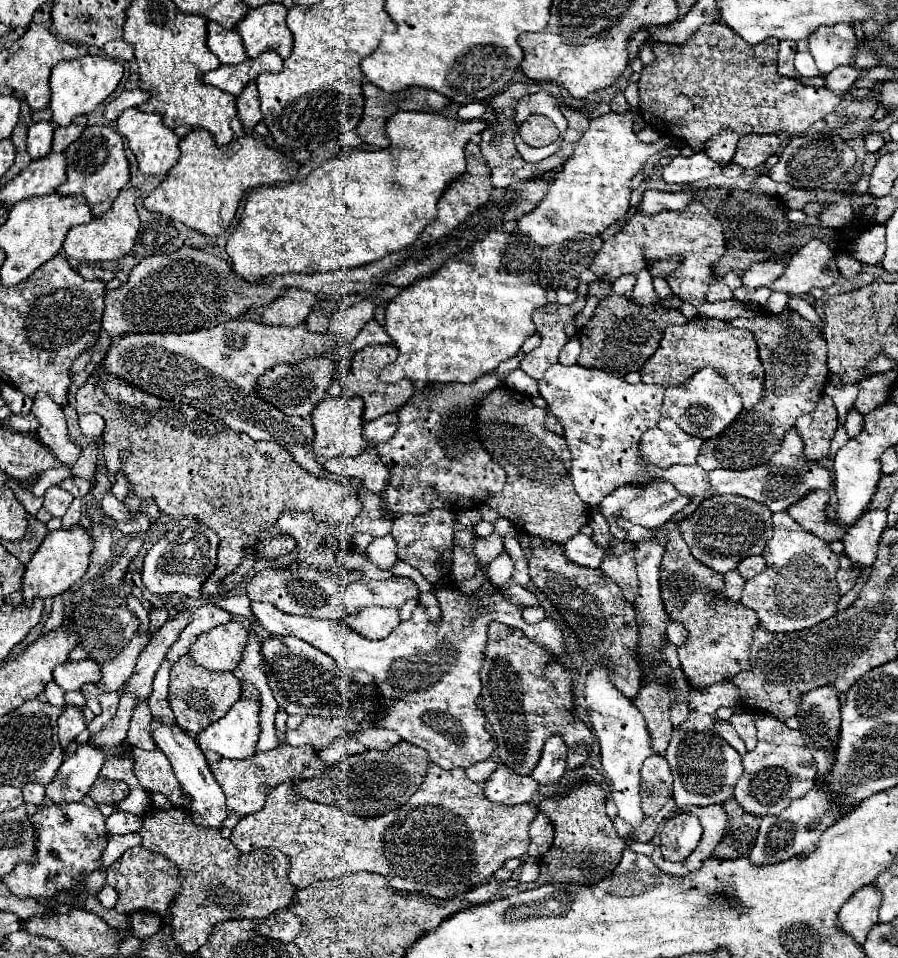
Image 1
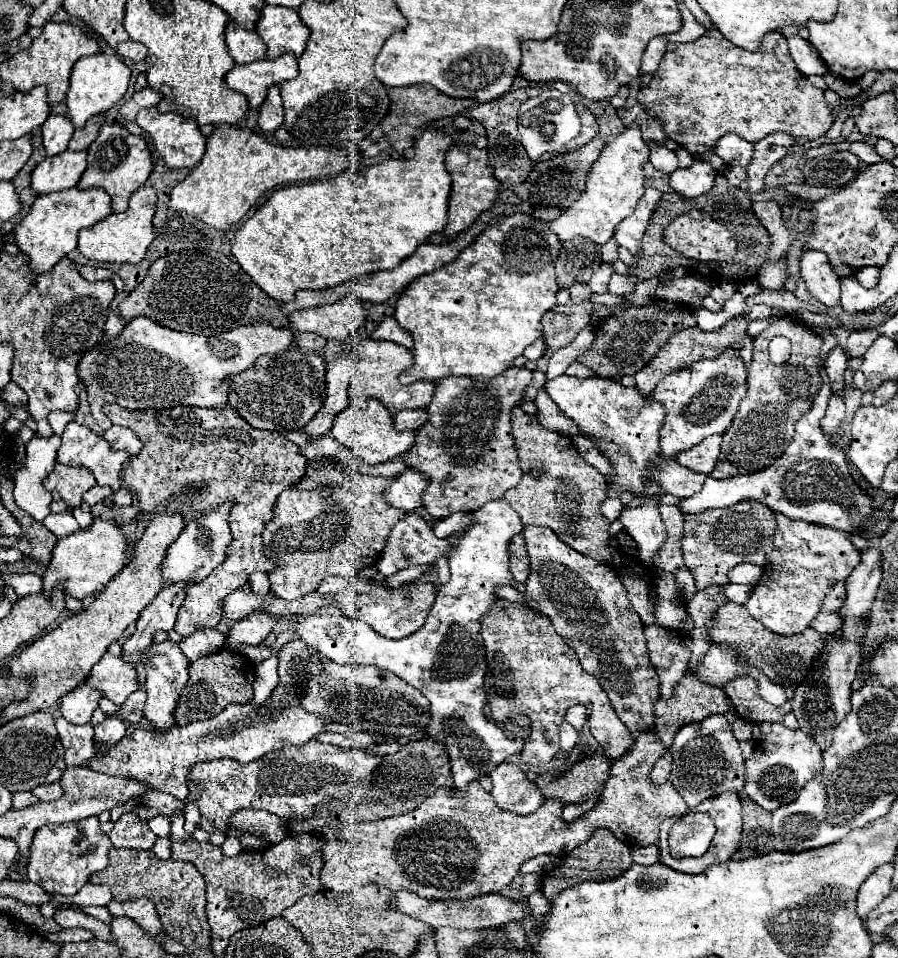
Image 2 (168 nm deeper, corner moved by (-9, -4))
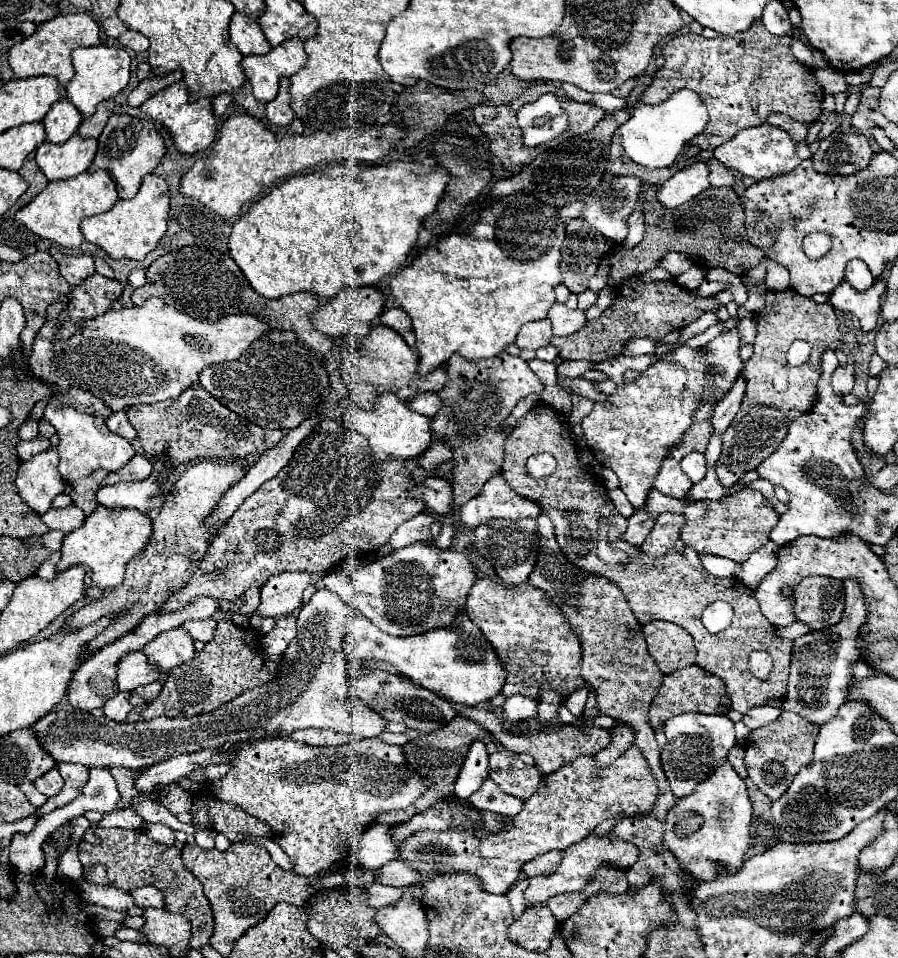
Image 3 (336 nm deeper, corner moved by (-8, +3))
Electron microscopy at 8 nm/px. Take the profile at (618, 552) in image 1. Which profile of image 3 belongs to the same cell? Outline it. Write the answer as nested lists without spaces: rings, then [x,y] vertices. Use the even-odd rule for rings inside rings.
[[[646,623],[642,625],[642,635],[652,657],[696,657],[692,637],[674,623]]]

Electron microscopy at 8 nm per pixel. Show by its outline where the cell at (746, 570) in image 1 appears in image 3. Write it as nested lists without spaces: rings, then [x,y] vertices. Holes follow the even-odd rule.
[[[698,553],[700,563],[704,565],[704,569],[710,575],[718,575],[718,577],[736,577],[740,573],[740,563],[726,559],[726,557],[716,557],[716,555],[706,555],[706,553]]]

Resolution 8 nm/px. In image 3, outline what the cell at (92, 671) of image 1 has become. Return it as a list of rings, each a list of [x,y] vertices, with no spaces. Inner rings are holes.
[[[132,651],[118,663],[118,689],[120,691],[134,691],[138,685],[154,683],[162,677],[162,673],[148,663],[144,651]]]

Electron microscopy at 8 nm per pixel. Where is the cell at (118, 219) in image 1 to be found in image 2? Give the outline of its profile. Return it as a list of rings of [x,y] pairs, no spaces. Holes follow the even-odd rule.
[[[141,186],[137,192],[131,194],[129,206],[121,214],[109,214],[105,220],[97,222],[91,228],[85,228],[79,232],[79,252],[97,262],[141,262],[149,244],[153,242],[153,212],[155,212],[155,200],[157,194],[151,186]]]

